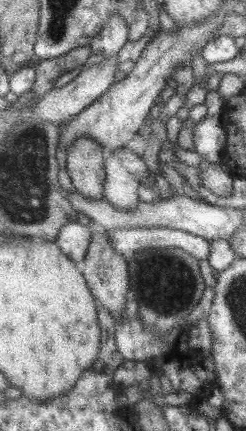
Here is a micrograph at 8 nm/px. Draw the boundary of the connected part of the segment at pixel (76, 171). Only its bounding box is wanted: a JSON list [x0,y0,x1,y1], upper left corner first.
[66,136,104,201]

